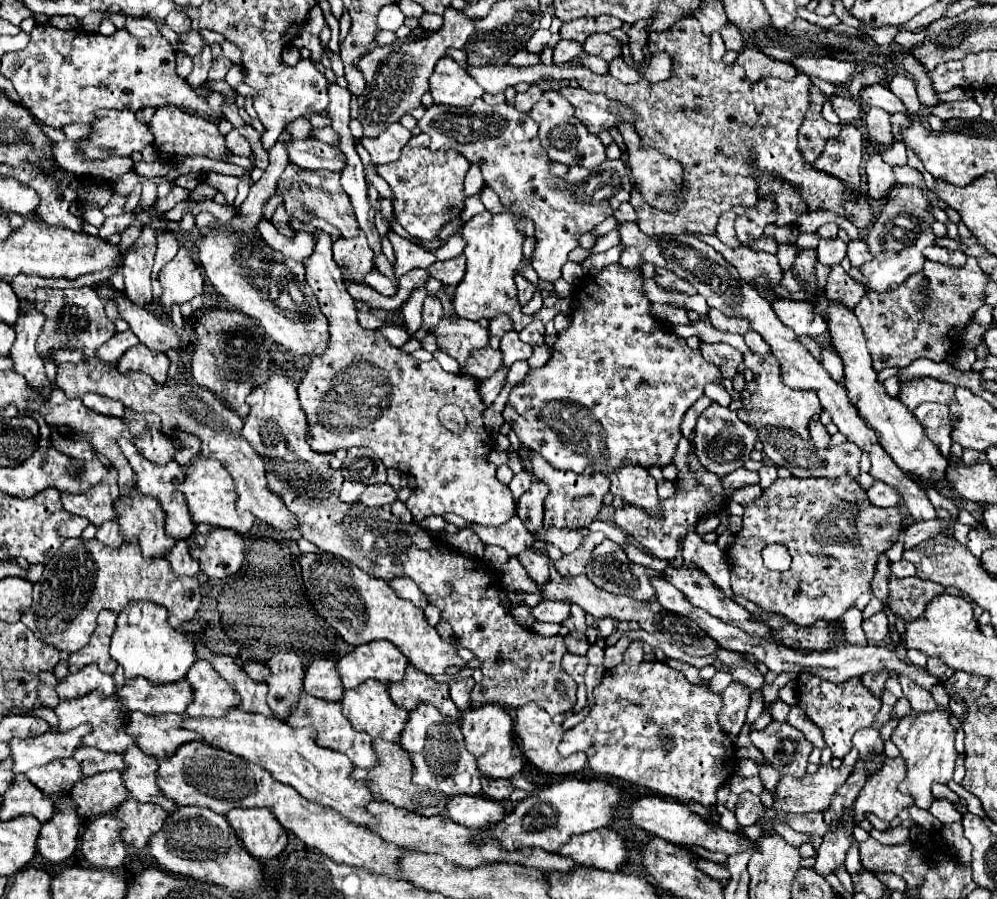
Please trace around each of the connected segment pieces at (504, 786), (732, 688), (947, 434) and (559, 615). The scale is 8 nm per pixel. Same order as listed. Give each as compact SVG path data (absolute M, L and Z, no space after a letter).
M485 775L481 777L481 787L483 787L483 793L487 797L497 799L497 801L509 799L509 795L513 791L513 785L509 779L487 779Z
M731 683L723 693L723 707L719 711L719 725L723 727L723 733L731 739L735 739L745 723L745 713L751 703L751 691L747 687L741 687L739 683Z
M923 403L913 413L925 429L925 435L935 443L943 457L949 455L951 449L951 419L949 407L941 403Z
M543 599L539 605L535 605L531 609L531 615L537 621L545 621L545 623L561 623L563 619L569 617L569 603L553 603Z

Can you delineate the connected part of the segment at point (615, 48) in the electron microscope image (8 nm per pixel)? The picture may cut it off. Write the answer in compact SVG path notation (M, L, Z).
M595 33L587 37L587 41L583 43L583 51L587 55L597 55L605 61L611 61L613 57L621 55L621 43L609 33Z

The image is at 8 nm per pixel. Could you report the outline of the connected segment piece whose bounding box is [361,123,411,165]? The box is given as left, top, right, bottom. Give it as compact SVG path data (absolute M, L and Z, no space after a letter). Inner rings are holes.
M391 123L381 135L363 137L361 143L369 151L371 161L375 165L381 165L381 163L397 161L401 155L401 149L407 145L409 137L411 137L411 133L405 127L401 127L399 123Z

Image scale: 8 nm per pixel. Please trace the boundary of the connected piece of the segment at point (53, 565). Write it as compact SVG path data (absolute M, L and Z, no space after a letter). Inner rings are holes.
M67 539L59 551L53 555L53 559L45 565L41 581L33 585L33 605L23 615L23 623L39 637L45 645L59 647L61 653L75 653L89 641L95 621L101 609L109 609L113 613L123 611L131 601L151 601L169 611L169 625L179 627L185 621L191 621L197 613L197 607L201 603L201 591L197 577L175 577L171 571L171 565L167 559L143 559L139 551L139 543L135 539L131 543L123 543L119 549L113 549L97 539L83 541L83 539Z

